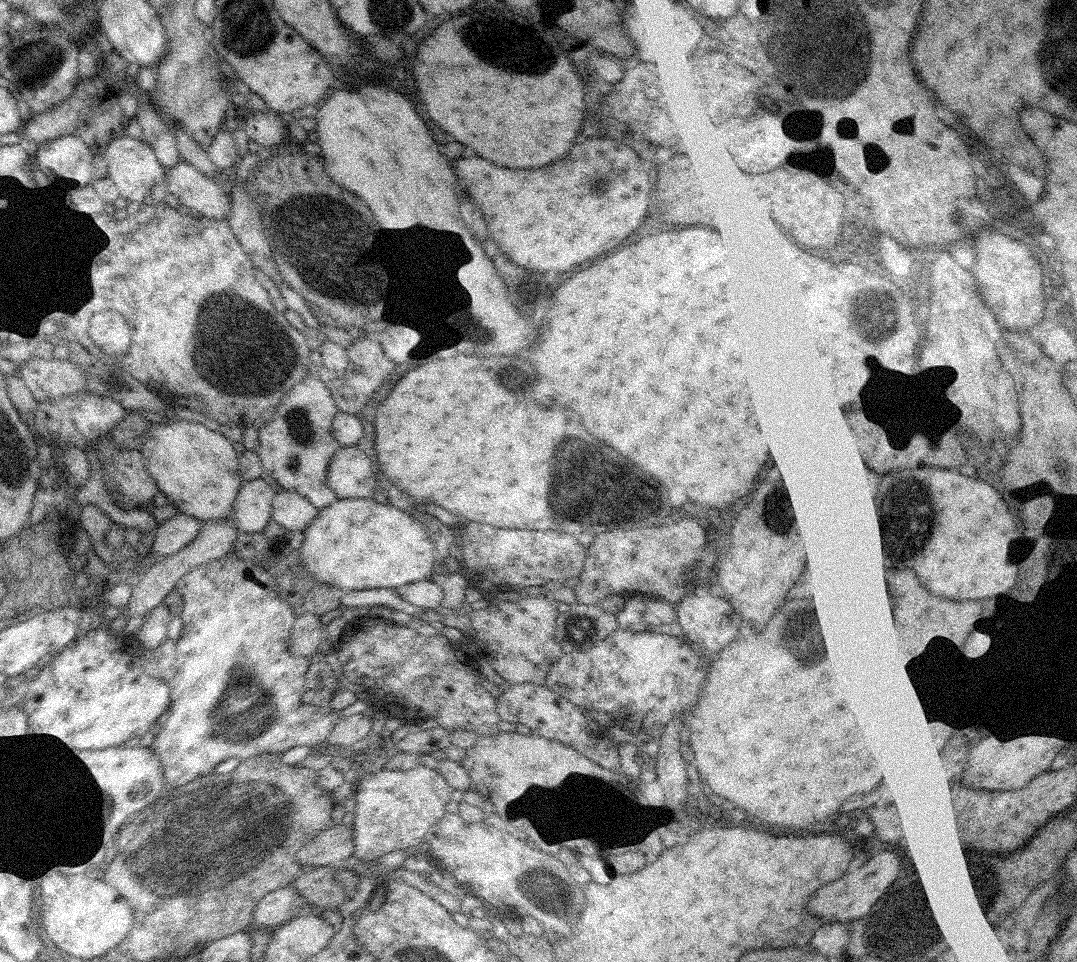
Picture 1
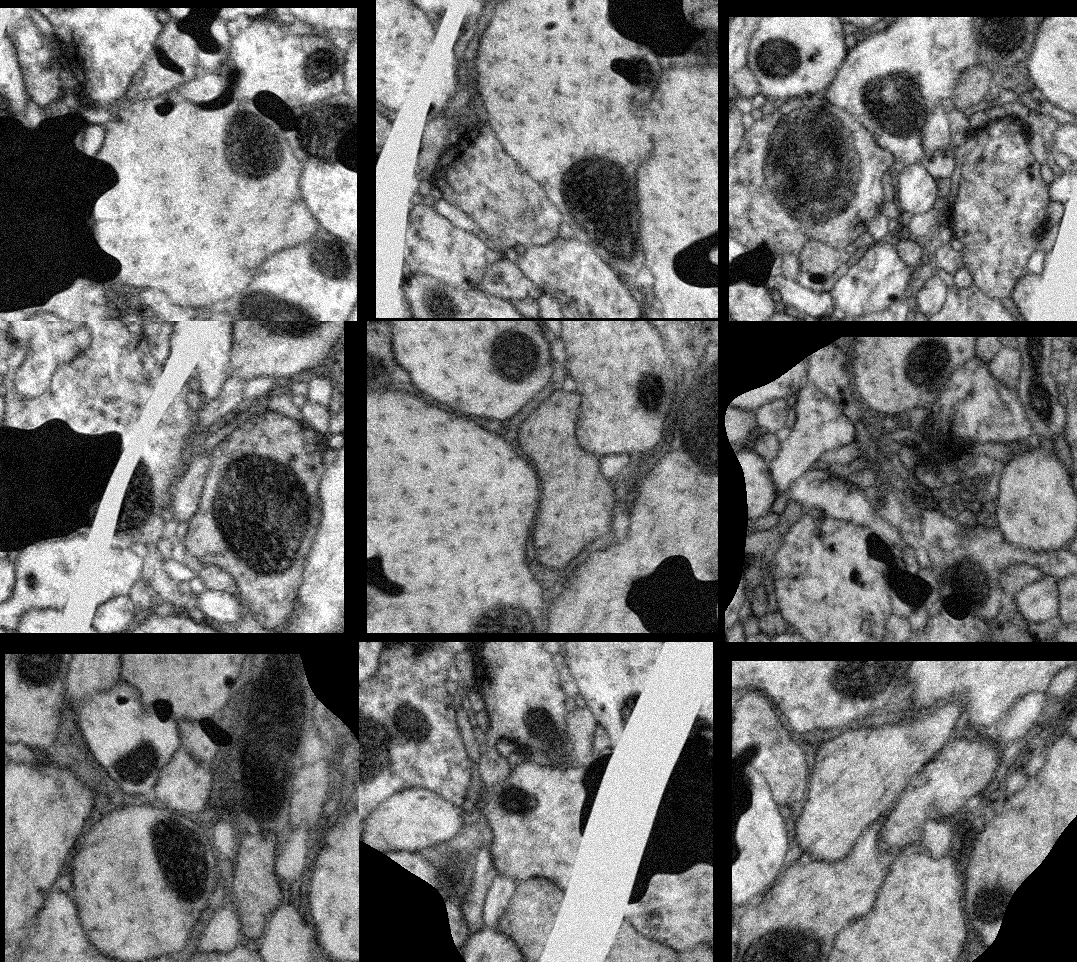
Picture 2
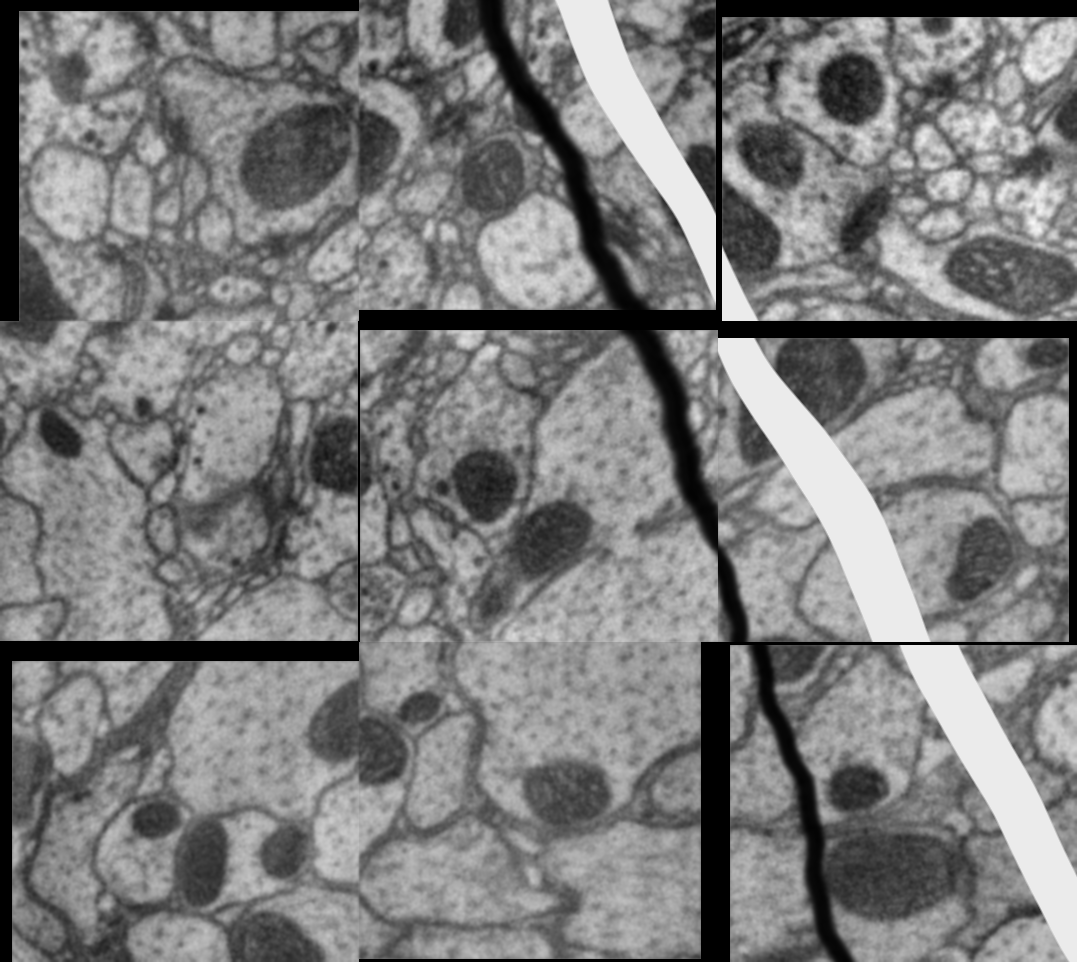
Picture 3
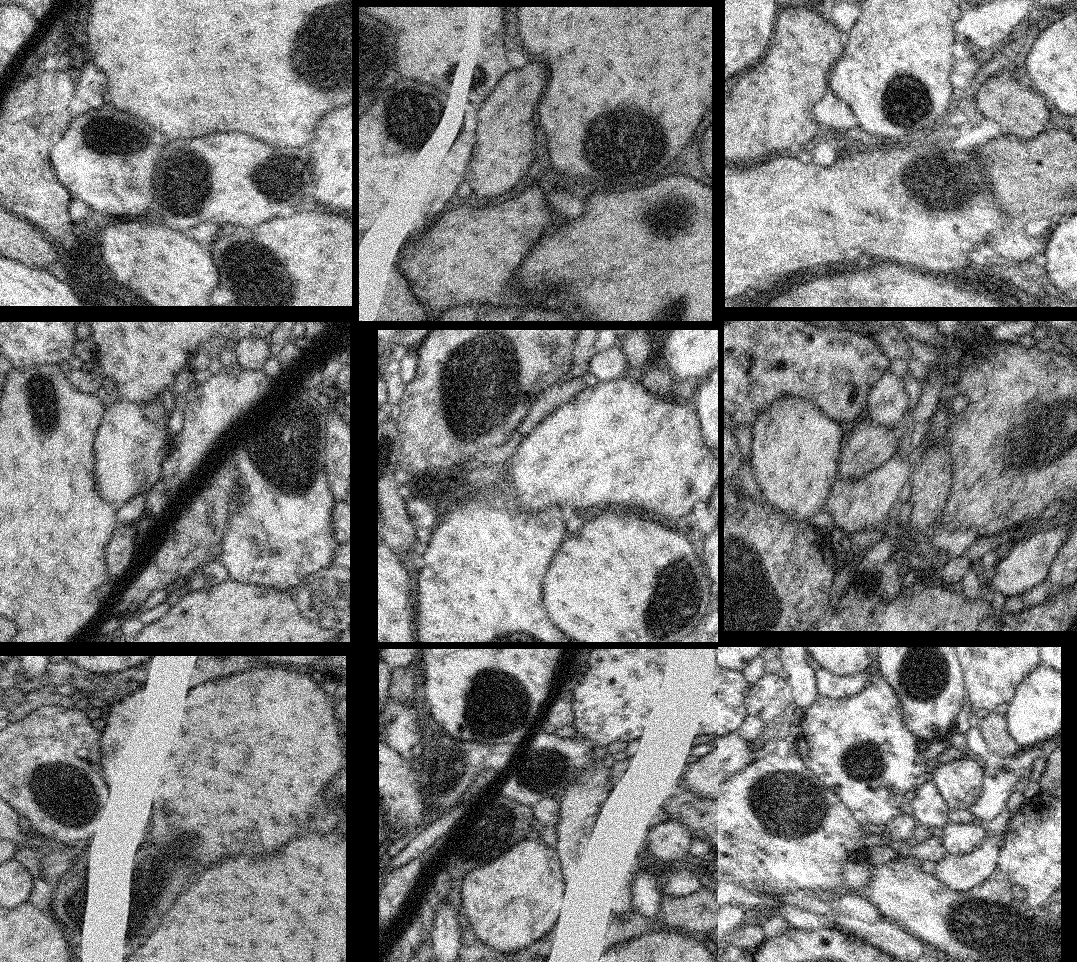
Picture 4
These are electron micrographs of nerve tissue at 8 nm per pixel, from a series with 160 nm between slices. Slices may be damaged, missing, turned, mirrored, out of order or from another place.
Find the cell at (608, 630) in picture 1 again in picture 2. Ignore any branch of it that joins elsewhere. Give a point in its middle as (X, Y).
(506, 278)

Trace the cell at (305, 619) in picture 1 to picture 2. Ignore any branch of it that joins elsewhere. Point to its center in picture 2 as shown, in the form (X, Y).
(974, 85)

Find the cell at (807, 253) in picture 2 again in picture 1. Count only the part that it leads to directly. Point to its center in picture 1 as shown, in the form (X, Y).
(329, 847)

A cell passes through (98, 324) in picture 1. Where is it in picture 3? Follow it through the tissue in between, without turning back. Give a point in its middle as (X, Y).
(837, 89)

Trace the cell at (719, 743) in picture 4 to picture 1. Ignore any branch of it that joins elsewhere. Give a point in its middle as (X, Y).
(197, 470)

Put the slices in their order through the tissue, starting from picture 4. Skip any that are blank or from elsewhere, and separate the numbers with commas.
4, 3, 2, 1

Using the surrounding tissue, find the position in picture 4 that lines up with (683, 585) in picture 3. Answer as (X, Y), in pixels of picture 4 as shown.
(333, 908)

